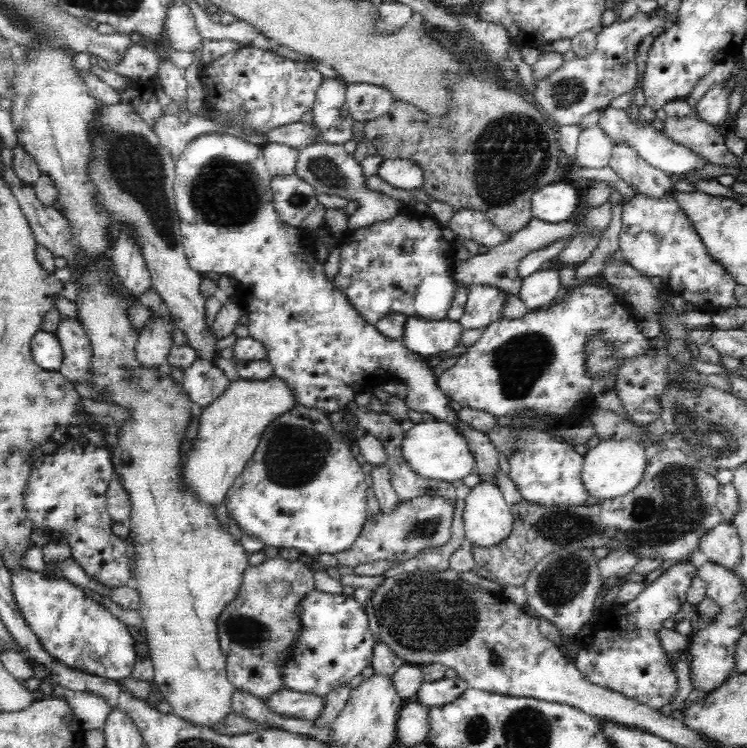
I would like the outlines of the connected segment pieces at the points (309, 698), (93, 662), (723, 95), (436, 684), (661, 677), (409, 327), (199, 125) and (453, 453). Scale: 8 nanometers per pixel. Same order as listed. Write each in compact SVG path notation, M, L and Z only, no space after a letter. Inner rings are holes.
M282 689L268 697L263 703L272 712L277 712L282 716L291 716L300 720L314 720L324 706L325 696Z
M25 567L10 574L10 583L22 617L54 661L113 681L131 676L137 662L134 636L104 605L88 598L81 587L66 578L44 578Z
M715 82L695 106L704 122L718 125L728 118L730 90L724 83Z
M460 677L424 681L414 699L423 707L444 706L454 702L466 690L467 682Z
M692 561L675 563L651 582L636 600L617 604L600 615L592 627L594 638L590 646L579 648L575 657L577 669L592 684L622 693L650 708L659 710L670 704L678 690L677 677L668 652L664 652L657 632L662 622L680 612L686 601L686 592L697 575Z
M408 317L403 330L404 346L424 358L440 355L459 345L459 321Z
M162 114L154 122L154 132L159 136L162 146L170 152L174 161L182 154L185 146L197 136L216 133L218 124L200 115L193 115L186 122L179 115Z
M426 419L405 433L401 443L401 453L412 472L430 480L444 480L453 483L475 470L475 459L469 450L467 441L458 429L446 422Z

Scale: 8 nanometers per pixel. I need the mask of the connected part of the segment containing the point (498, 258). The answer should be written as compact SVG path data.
M532 217L518 233L514 233L502 244L489 249L487 253L474 255L465 261L456 260L453 264L452 278L456 285L464 285L466 288L472 285L495 286L512 296L519 296L522 279L517 273L517 266L522 258L560 238L570 238L570 236L574 237L579 234L580 222L571 223L568 220L550 224Z

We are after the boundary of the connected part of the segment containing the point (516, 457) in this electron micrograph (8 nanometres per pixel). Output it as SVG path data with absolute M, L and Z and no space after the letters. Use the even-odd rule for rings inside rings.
M522 430L517 441L517 452L513 453L505 465L509 477L514 481L524 500L533 505L584 505L588 498L587 490L581 479L584 456L574 452L574 446L556 442L548 432L542 430Z

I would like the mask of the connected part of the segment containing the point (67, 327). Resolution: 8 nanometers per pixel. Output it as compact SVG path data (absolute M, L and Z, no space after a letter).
M61 318L56 336L63 350L63 361L58 373L74 385L89 385L89 363L92 362L92 345L84 327L76 319Z

